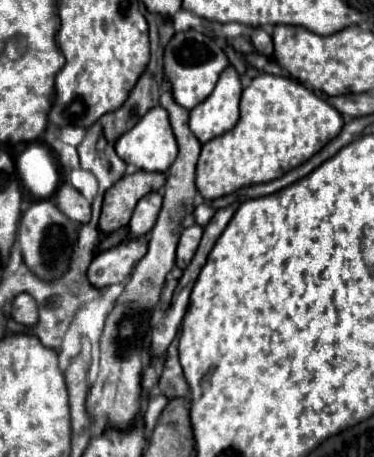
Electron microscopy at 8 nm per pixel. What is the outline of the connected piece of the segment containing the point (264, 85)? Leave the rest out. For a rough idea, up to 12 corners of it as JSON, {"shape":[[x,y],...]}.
{"shape":[[259,74],[203,144],[205,200],[305,164],[343,128],[299,80]]}

